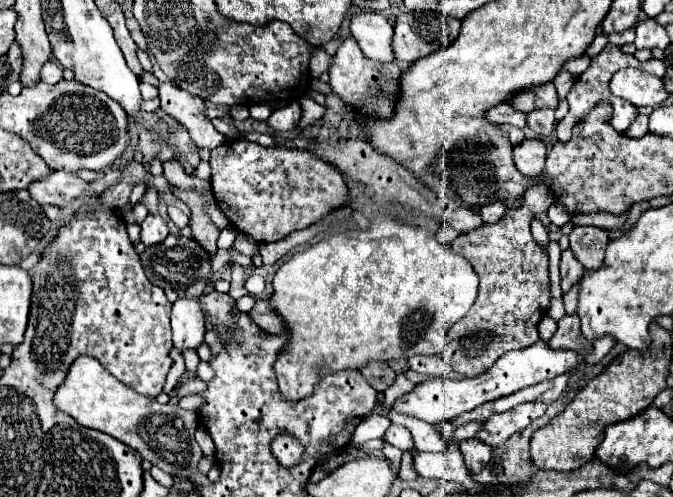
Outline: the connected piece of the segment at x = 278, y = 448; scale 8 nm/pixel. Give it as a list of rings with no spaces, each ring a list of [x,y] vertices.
[[[285,435],[285,437],[275,437],[271,441],[271,451],[273,451],[273,457],[279,461],[281,467],[291,469],[291,467],[301,463],[305,447],[299,443],[297,437]]]

